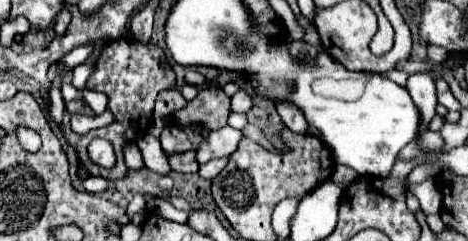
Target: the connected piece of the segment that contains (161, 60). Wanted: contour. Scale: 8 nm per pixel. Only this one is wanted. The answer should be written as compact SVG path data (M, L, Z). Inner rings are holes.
M121 37L121 39L111 41L105 47L105 51L101 53L101 57L97 61L95 73L87 81L87 87L93 91L103 91L109 95L109 109L113 111L117 121L103 127L103 129L89 131L87 135L81 137L81 141L77 145L79 155L81 155L81 165L95 177L105 177L105 179L115 181L127 173L127 167L123 161L123 143L137 141L141 135L145 135L149 131L157 91L173 89L175 87L175 73L173 73L171 65L165 61L165 51L159 45L153 45L153 43L143 45L133 37ZM95 137L107 139L115 147L117 163L113 169L105 169L105 167L101 167L89 159L87 147L91 143L91 139L95 139Z

